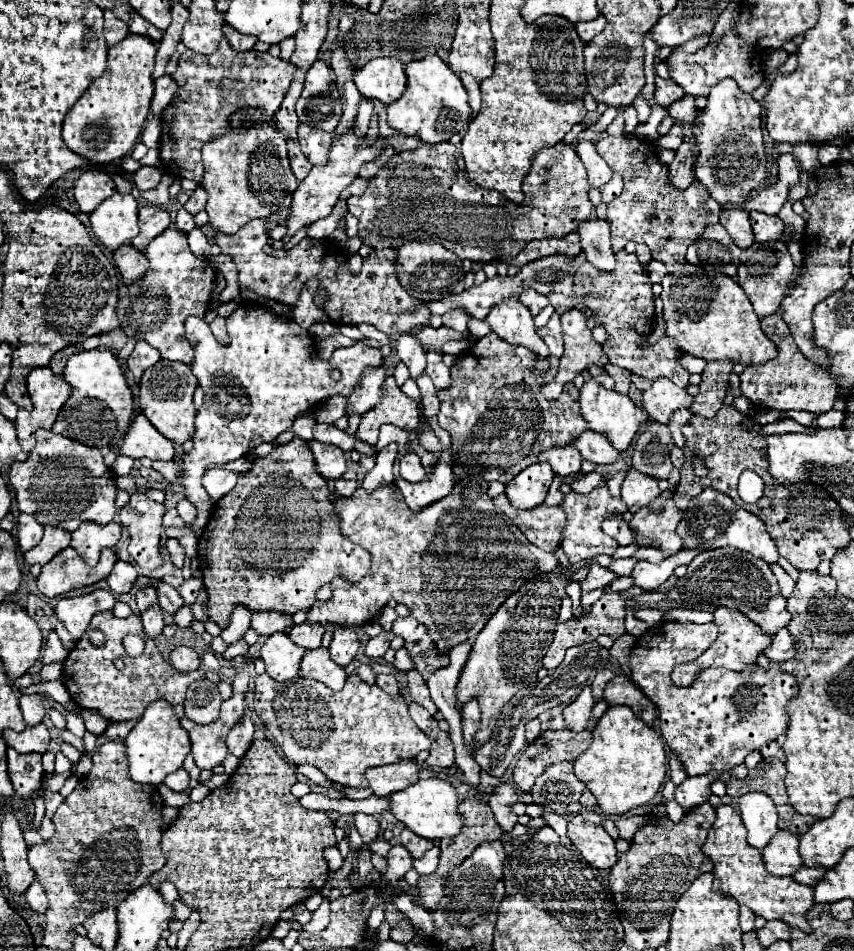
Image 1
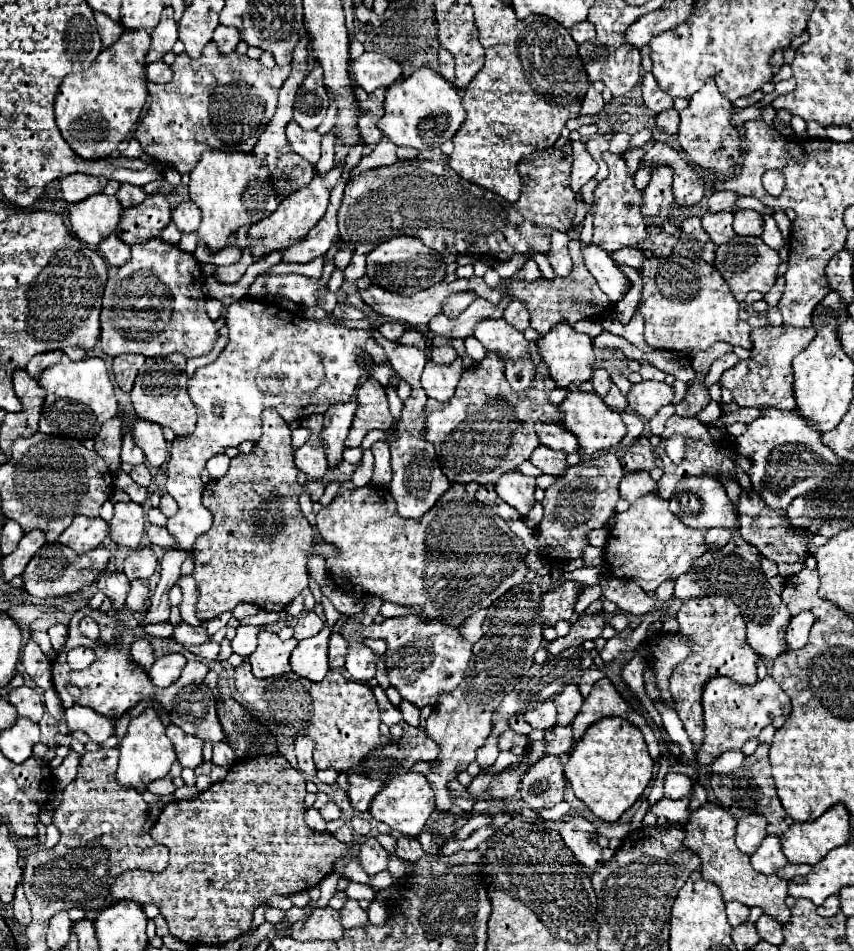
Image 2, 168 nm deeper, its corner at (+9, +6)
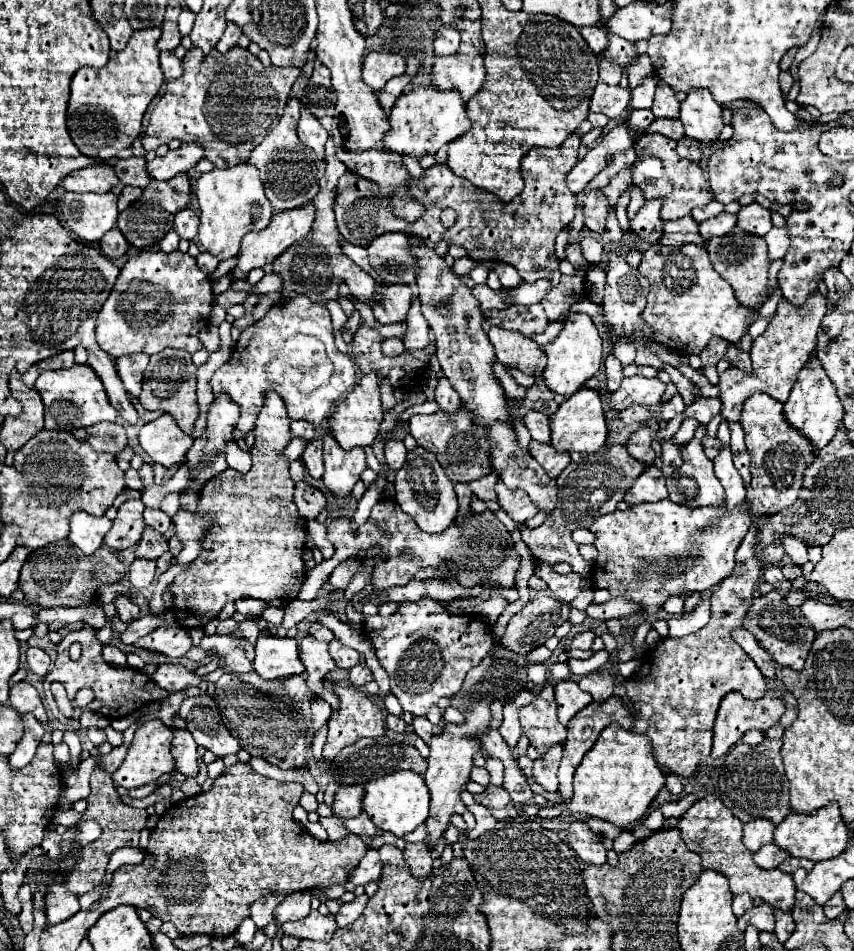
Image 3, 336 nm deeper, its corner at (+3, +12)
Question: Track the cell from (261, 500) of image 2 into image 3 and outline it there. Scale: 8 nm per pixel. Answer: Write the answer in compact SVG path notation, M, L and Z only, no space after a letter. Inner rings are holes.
M275 391L265 393L265 405L263 411L257 417L253 435L255 445L251 449L253 465L249 473L241 475L235 469L225 469L215 479L209 479L203 485L199 509L211 511L215 515L215 527L211 533L203 539L203 551L201 555L191 563L187 571L175 577L171 583L171 591L175 593L175 615L181 627L205 627L209 619L215 619L219 611L233 601L253 597L261 599L267 605L273 607L287 607L297 593L301 591L301 585L305 581L305 563L303 563L303 551L305 551L305 537L307 537L307 519L301 519L295 501L293 501L293 487L295 483L289 477L289 459L283 459L283 449L291 441L291 419L287 415L287 407Z

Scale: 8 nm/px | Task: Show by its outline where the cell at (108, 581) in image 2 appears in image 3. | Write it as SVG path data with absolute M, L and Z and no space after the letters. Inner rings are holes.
M119 595L119 597L115 597L113 603L115 603L117 613L119 613L119 617L121 617L123 623L127 623L129 619L137 619L137 617L139 617L139 605L133 603L127 595Z

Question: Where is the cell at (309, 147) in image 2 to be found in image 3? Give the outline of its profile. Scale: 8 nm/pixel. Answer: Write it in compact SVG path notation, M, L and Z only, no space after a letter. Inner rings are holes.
M307 111L301 113L299 125L297 125L297 135L309 149L313 149L319 155L319 159L323 159L323 153L325 153L323 145L325 145L329 133L323 129L323 125L311 113L307 113Z

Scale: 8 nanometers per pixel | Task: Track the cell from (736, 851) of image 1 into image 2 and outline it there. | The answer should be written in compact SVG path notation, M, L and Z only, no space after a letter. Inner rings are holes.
M705 803L697 811L691 813L685 825L685 841L683 845L701 857L701 875L705 881L715 883L725 901L739 901L747 907L761 907L767 915L777 919L779 923L787 923L791 911L785 905L787 897L787 881L777 875L761 875L749 863L749 855L741 853L735 845L735 819L719 805Z

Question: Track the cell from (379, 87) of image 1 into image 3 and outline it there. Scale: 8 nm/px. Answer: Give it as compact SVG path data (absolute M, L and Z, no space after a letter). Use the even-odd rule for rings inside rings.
M369 53L363 61L363 81L373 89L381 91L391 77L405 73L405 59L397 53Z

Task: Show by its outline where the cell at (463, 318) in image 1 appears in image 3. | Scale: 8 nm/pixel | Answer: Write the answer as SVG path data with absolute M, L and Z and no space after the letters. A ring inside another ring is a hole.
M475 285L473 289L475 299L479 301L481 311L491 311L491 309L507 309L509 303L501 299L501 291L493 291L487 285Z

